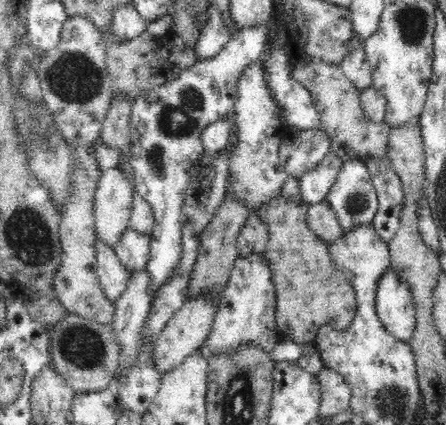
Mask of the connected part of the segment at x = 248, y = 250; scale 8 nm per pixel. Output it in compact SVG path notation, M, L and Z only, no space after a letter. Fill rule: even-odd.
M251 212L236 240L240 256L263 253L268 238L268 226L256 212Z

